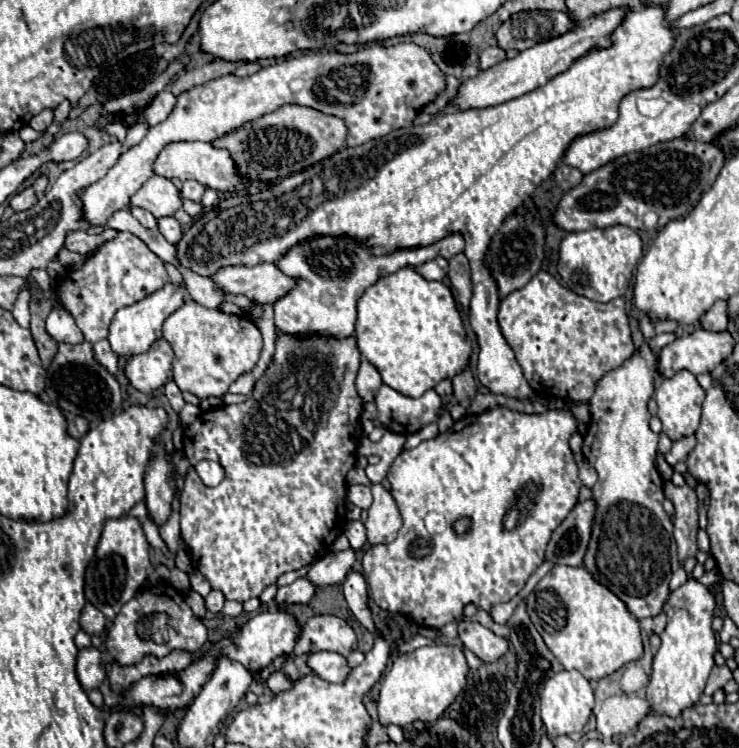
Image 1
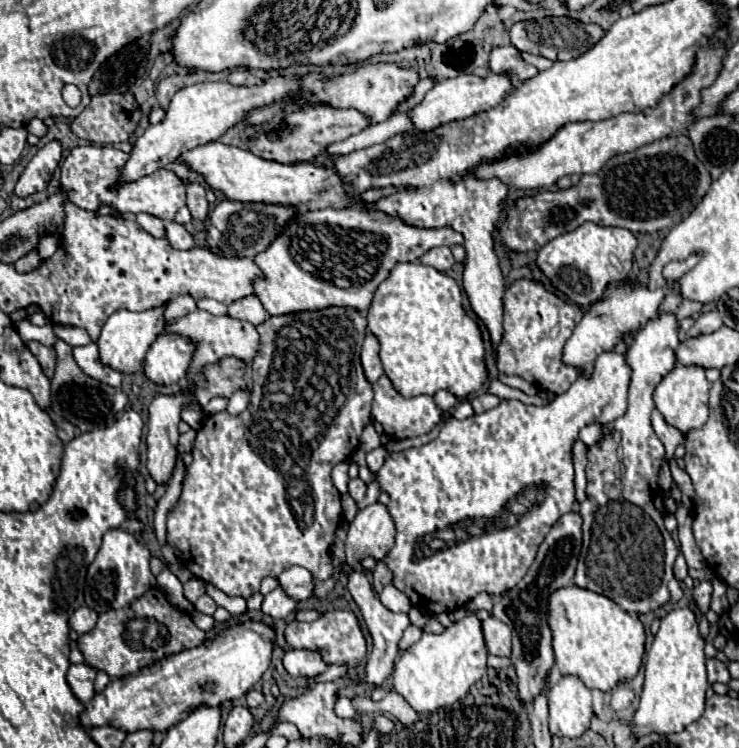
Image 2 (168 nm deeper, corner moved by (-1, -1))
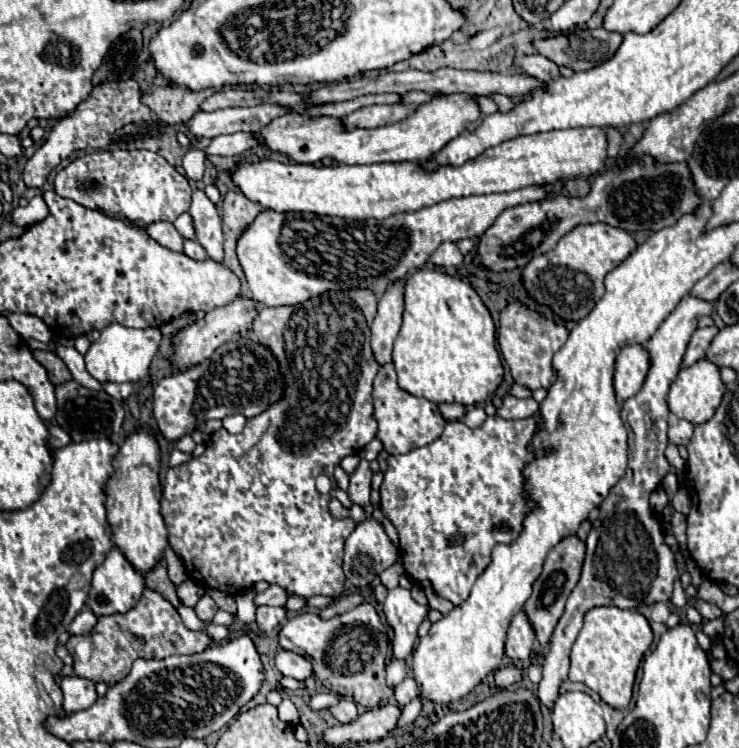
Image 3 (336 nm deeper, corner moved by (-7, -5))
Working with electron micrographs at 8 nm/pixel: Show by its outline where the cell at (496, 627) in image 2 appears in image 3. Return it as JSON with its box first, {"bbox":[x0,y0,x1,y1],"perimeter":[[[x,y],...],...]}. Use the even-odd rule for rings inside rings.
{"bbox":[505,613,535,661],"perimeter":[[[517,613],[507,631],[505,655],[513,661],[527,661],[535,645],[535,635],[531,635],[531,623],[523,619],[523,613]]]}

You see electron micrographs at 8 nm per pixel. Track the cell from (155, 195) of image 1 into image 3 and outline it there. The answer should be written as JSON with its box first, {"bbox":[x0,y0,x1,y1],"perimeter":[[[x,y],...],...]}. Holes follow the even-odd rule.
{"bbox":[55,147,191,227],"perimeter":[[[115,147],[87,153],[57,173],[55,193],[87,209],[129,219],[139,227],[147,227],[153,221],[175,221],[191,205],[189,179],[163,157],[145,149]]]}

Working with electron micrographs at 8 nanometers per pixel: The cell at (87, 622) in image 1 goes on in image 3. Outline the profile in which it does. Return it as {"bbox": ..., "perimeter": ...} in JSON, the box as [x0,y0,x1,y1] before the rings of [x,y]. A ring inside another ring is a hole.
{"bbox":[69,607,97,635],"perimeter":[[[85,607],[85,609],[73,619],[73,623],[71,623],[71,627],[69,627],[69,633],[71,633],[71,635],[87,635],[87,633],[93,631],[95,623],[97,623],[97,617],[93,615],[91,609]]]}

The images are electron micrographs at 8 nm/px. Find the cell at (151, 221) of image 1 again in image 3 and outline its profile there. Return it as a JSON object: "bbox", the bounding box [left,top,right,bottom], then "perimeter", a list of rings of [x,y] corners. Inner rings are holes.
{"bbox":[145,221,183,251],"perimeter":[[[157,221],[147,225],[145,229],[149,233],[151,239],[155,239],[157,243],[161,243],[163,247],[171,249],[171,251],[183,251],[183,237],[179,235],[179,231],[175,229],[173,223],[169,221]]]}

